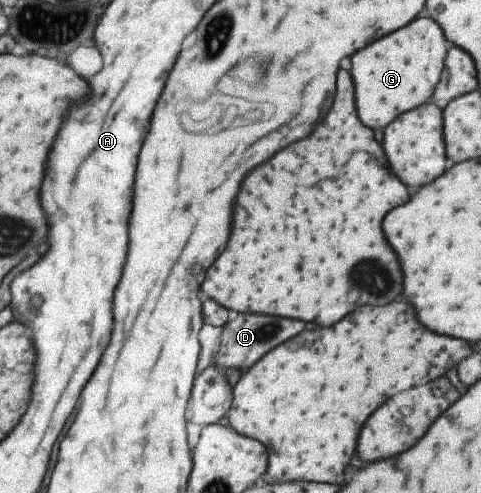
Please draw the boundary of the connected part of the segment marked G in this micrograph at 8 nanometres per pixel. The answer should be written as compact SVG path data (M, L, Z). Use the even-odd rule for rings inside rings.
M418 17L402 29L378 39L350 57L354 79L354 103L360 121L370 129L384 129L396 117L426 104L441 77L446 57L446 39L428 17Z

